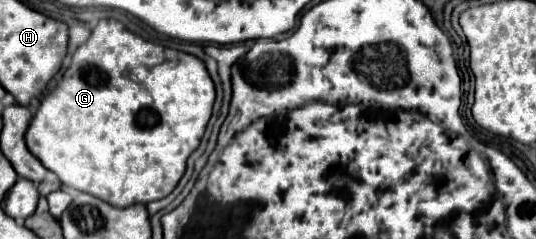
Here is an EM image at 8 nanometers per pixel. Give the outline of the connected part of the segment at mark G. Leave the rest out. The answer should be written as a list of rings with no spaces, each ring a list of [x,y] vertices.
[[[105,18],[93,28],[89,40],[75,50],[71,66],[63,72],[63,78],[57,82],[55,90],[49,92],[41,100],[41,106],[37,108],[29,128],[25,132],[25,142],[27,142],[29,152],[35,158],[39,158],[47,170],[55,172],[63,184],[67,184],[79,192],[89,192],[93,196],[101,196],[101,200],[105,200],[113,206],[119,206],[119,208],[129,206],[129,204],[137,204],[137,202],[147,204],[147,202],[161,200],[167,194],[171,194],[173,188],[177,186],[177,182],[181,180],[181,176],[185,174],[185,162],[191,156],[191,152],[197,150],[197,146],[201,142],[205,126],[211,118],[213,102],[215,102],[215,86],[213,86],[213,80],[211,80],[205,64],[199,58],[189,56],[189,54],[181,54],[181,52],[171,50],[171,48],[163,48],[163,46],[153,44],[153,42],[145,42],[141,36],[129,32],[121,22],[117,22],[113,18]]]

